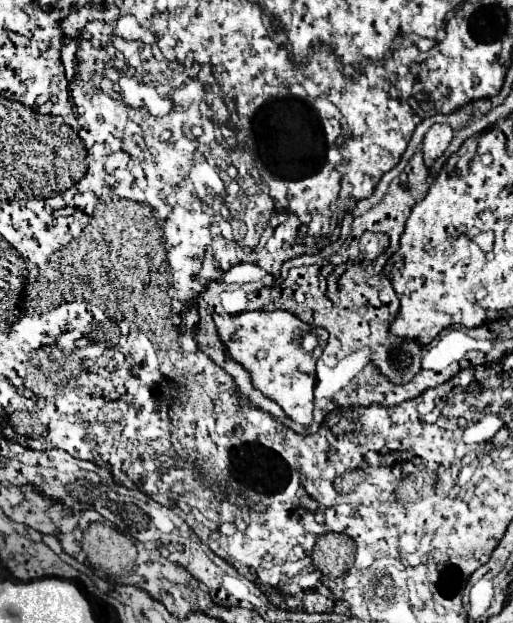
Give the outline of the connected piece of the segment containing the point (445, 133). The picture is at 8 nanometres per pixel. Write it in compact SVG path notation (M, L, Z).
M434 123L422 141L424 161L430 165L436 157L440 157L446 151L452 137L454 137L454 129L448 123Z

